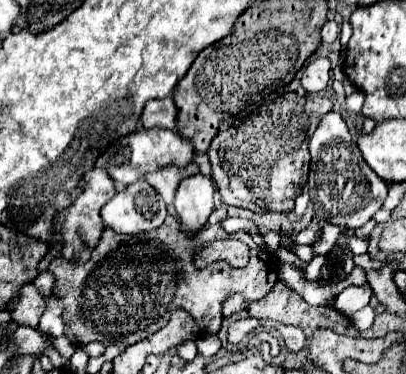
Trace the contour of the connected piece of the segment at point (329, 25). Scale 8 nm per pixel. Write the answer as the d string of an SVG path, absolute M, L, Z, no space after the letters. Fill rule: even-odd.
M327 21L321 29L321 39L323 43L333 43L335 39L339 39L339 27L335 21Z

